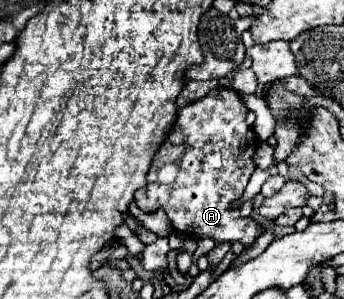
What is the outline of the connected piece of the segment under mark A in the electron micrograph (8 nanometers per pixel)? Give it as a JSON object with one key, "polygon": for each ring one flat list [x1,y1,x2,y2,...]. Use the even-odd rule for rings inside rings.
{"polygon":[[218,87,206,97,182,107,178,111,178,127,152,161,146,189,134,195,136,205,144,213,164,209,172,229,188,237,210,237,216,243,242,243,244,249,250,249,262,235,262,227,252,217,242,217,240,211,232,207,232,203,242,197,256,169,252,155,258,141,254,129,246,125,246,115,248,109,240,95,226,87],[180,143,184,145,182,157]]}

